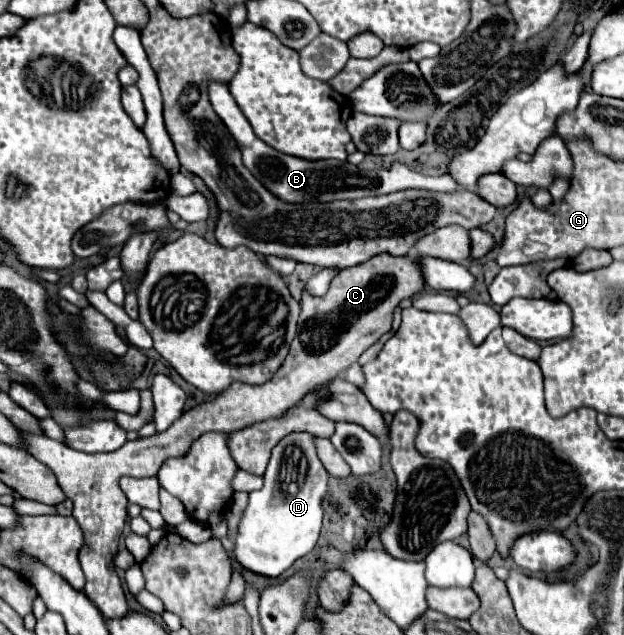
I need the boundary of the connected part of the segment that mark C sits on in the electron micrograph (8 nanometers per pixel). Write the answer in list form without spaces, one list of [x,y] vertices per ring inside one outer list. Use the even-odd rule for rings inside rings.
[[[380,253],[356,267],[348,267],[338,273],[326,295],[316,297],[306,289],[302,291],[302,313],[298,319],[298,333],[290,345],[286,363],[276,371],[274,379],[262,385],[234,383],[214,401],[196,405],[182,413],[166,431],[150,437],[138,437],[124,443],[112,453],[82,453],[66,447],[46,435],[24,433],[24,441],[32,457],[48,465],[66,497],[74,501],[74,519],[82,527],[84,545],[80,551],[80,565],[86,575],[86,595],[108,619],[122,617],[128,611],[124,589],[116,573],[114,557],[118,553],[118,541],[126,523],[128,499],[120,489],[122,475],[156,475],[158,467],[174,455],[182,455],[190,443],[206,431],[238,431],[242,427],[280,417],[284,411],[294,407],[302,395],[314,391],[322,383],[338,377],[344,369],[358,361],[358,357],[374,345],[384,333],[392,329],[394,309],[402,299],[410,299],[424,289],[424,275],[416,253],[394,257]]]

